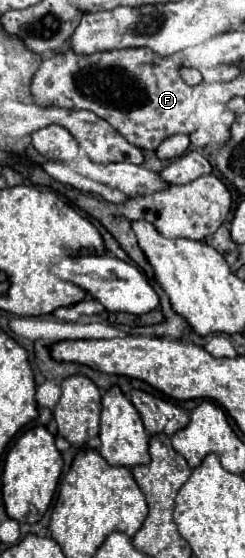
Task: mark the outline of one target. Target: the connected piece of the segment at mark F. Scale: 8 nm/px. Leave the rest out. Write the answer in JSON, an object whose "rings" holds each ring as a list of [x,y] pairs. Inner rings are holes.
{"rings":[[[69,48],[65,52],[43,58],[41,68],[33,76],[31,94],[35,94],[35,102],[39,106],[53,104],[67,110],[89,110],[107,120],[129,144],[153,152],[169,136],[195,132],[195,124],[191,120],[191,114],[195,110],[195,88],[189,88],[177,72],[183,60],[185,56],[181,52],[163,58],[149,48],[123,48],[95,54],[77,54]]]}

